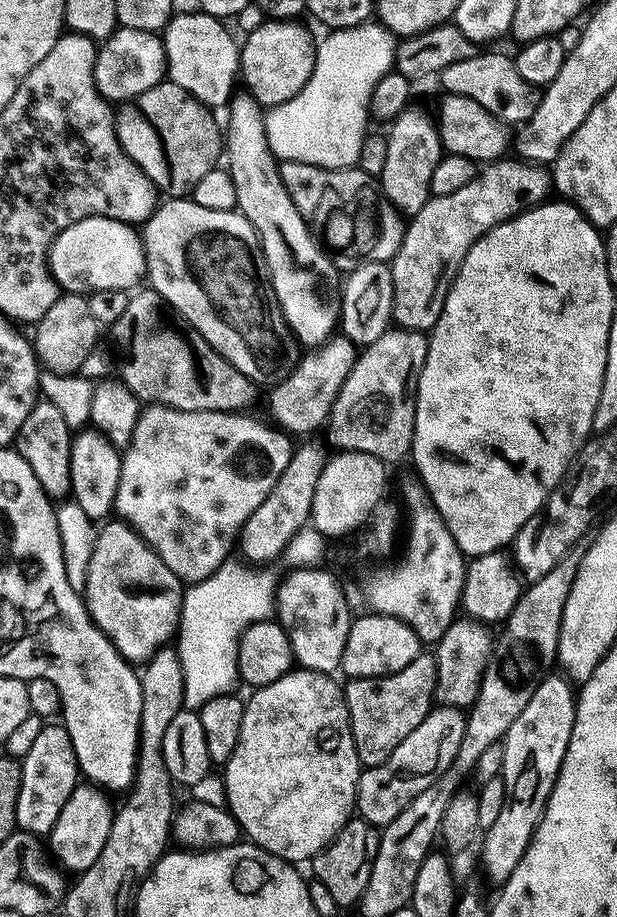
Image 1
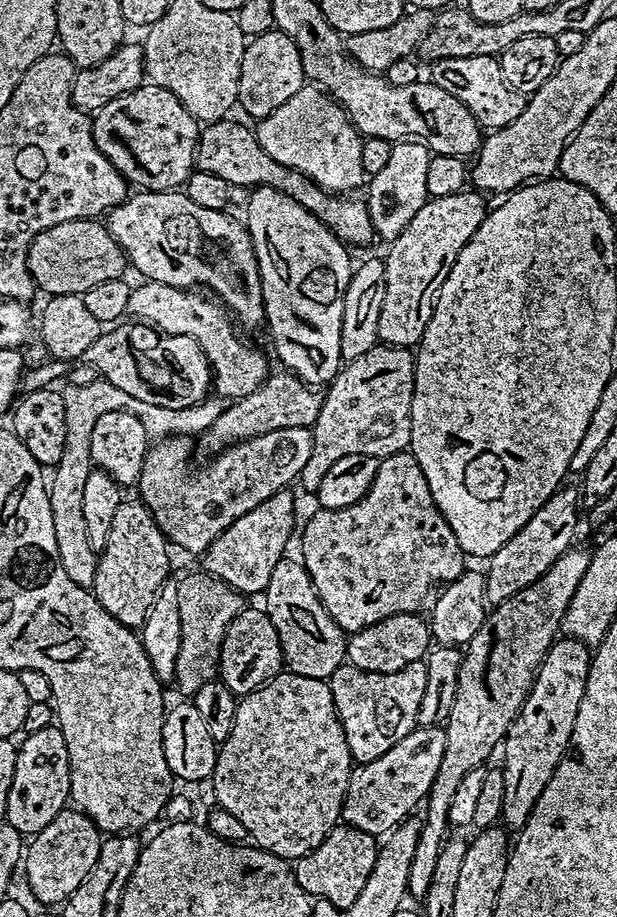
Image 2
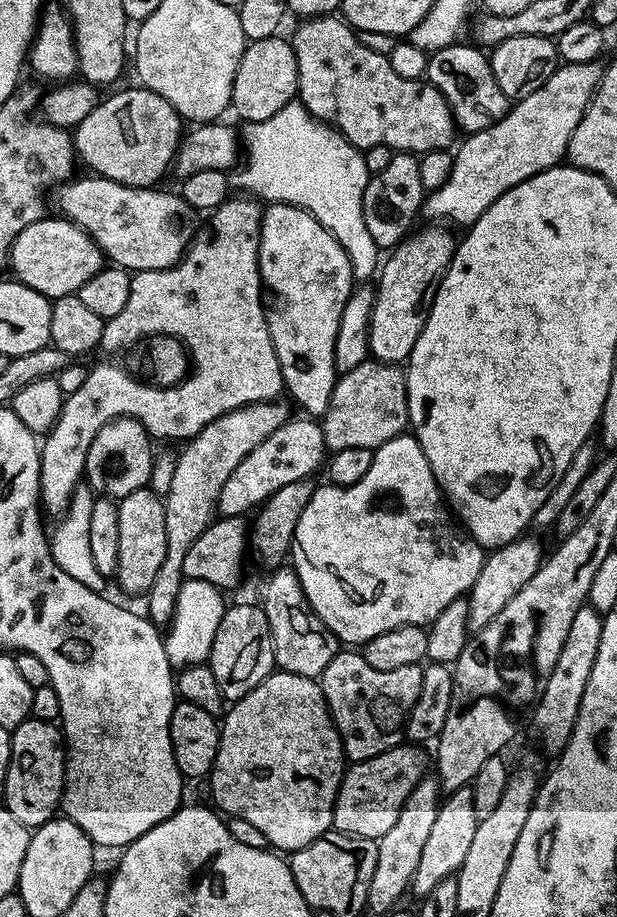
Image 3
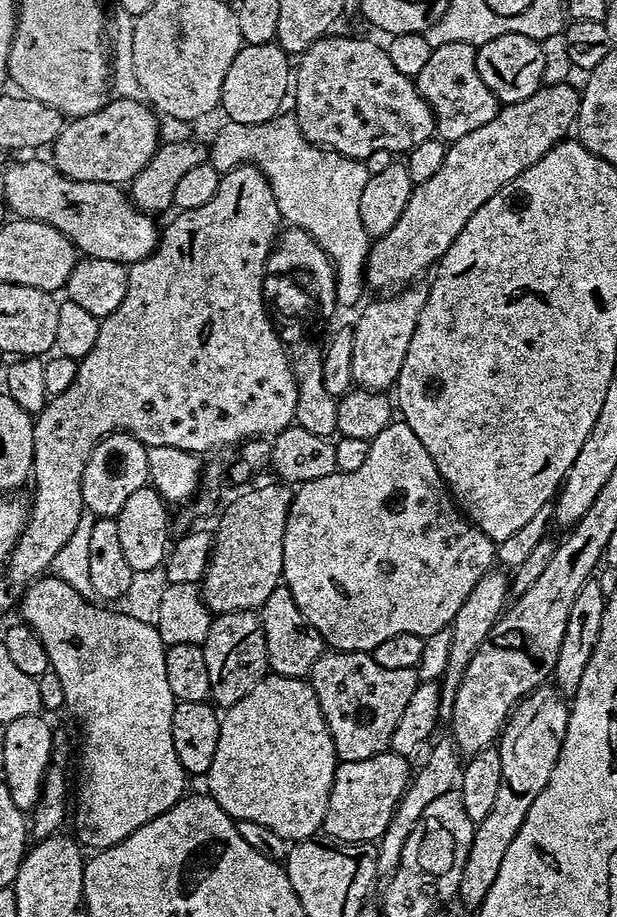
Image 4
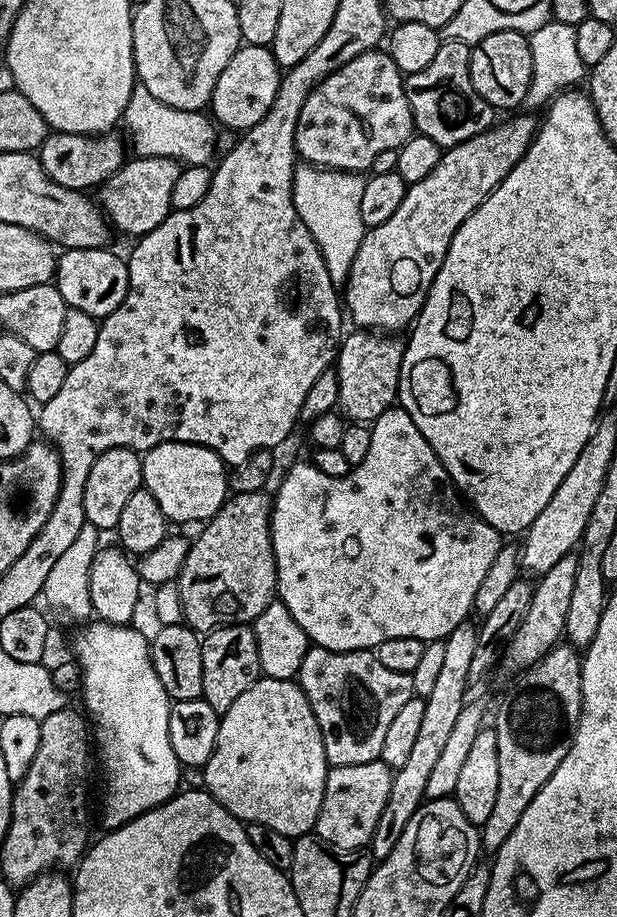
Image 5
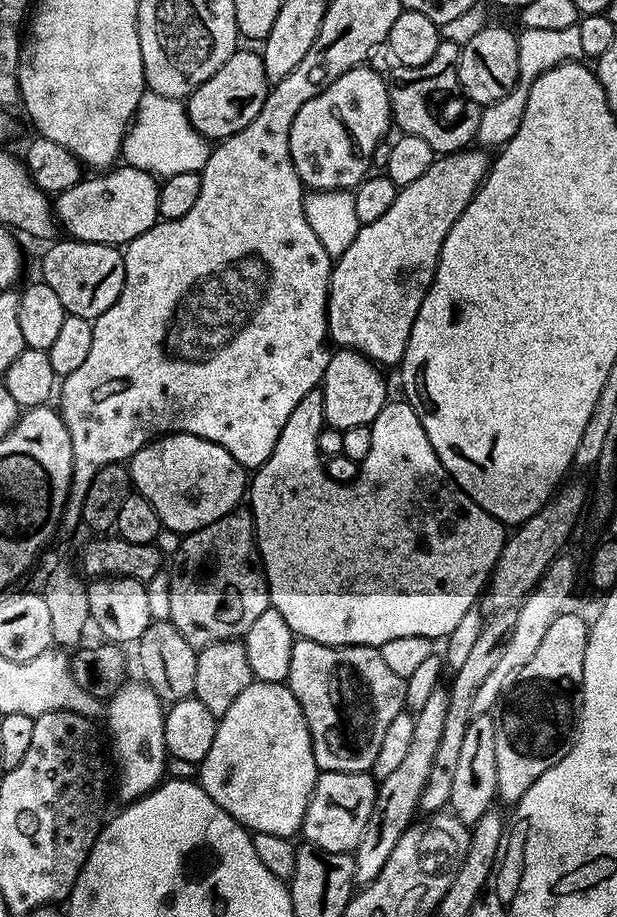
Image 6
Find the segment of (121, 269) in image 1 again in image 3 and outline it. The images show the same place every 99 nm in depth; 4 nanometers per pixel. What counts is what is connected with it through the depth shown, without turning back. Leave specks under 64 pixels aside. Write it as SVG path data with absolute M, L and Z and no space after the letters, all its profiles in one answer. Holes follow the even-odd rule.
M45 218L26 226L26 230L14 238L10 257L11 275L49 298L79 293L81 286L90 282L106 264L99 246L77 224L63 218L55 219Z

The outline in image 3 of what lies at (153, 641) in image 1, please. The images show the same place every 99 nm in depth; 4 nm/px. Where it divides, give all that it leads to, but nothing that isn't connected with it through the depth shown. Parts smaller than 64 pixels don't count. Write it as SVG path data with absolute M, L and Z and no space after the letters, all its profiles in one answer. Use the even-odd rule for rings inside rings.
M151 487L134 490L118 501L118 566L114 577L128 592L147 593L154 582L154 574L166 558L166 514L164 501L152 493Z

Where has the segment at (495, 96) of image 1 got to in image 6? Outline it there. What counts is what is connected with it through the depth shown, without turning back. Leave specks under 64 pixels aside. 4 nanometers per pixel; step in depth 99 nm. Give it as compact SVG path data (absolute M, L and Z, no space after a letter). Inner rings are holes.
M441 39L438 50L426 66L414 66L413 68L393 67L392 73L387 73L388 93L390 94L390 106L395 127L405 136L423 138L430 142L430 146L438 154L459 152L467 149L475 141L478 122L480 121L481 105L475 104L462 90L458 78L458 58L460 57L460 45Z

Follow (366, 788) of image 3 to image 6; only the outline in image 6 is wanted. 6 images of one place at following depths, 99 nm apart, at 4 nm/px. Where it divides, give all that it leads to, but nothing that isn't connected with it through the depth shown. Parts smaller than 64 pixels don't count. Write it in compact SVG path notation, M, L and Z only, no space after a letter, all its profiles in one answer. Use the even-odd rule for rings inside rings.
M320 772L304 815L302 836L322 850L355 853L374 810L378 781L368 772Z

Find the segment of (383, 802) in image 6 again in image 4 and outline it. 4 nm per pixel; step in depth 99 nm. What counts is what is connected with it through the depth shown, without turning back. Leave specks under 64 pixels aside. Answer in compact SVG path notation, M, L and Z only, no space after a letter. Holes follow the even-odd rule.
M489 570L466 594L466 602L462 602L458 614L452 620L450 625L452 630L452 645L450 646L450 658L446 662L446 670L442 677L442 687L440 690L440 714L441 717L448 718L452 715L452 707L456 698L456 691L466 674L466 666L470 666L470 658L478 654L478 646L486 642L490 630L500 620L506 611L506 605L510 600L510 580L507 575L504 576L497 570Z

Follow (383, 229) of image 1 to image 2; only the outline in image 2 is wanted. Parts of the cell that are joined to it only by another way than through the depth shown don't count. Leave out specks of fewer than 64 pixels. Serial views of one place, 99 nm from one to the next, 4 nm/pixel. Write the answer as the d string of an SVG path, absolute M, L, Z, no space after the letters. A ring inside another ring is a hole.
M227 118L205 123L200 130L200 141L196 143L194 168L197 172L218 174L218 178L226 178L226 182L230 186L237 186L236 184L248 184L247 186L265 184L271 188L276 188L282 194L294 198L294 202L301 204L310 214L319 216L324 221L324 225L336 235L338 240L343 240L345 245L368 244L371 240L374 240L368 206L363 199L351 200L353 197L348 194L326 194L325 189L321 188L319 184L315 184L308 176L303 176L302 173L290 166L282 166L282 162L278 162L274 158L270 158L270 154L266 154L266 150L260 145L260 140L255 131L249 125L238 124Z

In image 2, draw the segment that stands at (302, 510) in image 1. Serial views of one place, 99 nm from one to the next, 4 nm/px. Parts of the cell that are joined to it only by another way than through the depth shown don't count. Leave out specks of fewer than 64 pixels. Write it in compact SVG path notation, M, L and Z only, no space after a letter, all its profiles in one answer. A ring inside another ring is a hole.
M291 491L275 492L266 502L258 502L250 514L242 514L238 522L234 522L202 554L203 571L216 576L224 584L229 584L241 594L247 592L263 593L270 582L270 574L274 574L274 566L285 559L288 539L296 528L296 500Z

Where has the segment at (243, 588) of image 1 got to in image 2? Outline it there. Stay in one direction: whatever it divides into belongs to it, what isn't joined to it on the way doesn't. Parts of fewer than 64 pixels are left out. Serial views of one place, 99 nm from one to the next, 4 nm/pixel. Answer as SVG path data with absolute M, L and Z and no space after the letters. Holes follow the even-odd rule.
M199 574L179 581L178 611L182 613L182 646L178 650L175 687L180 687L181 697L191 698L207 680L217 675L220 647L224 632L242 607L241 593L224 584L216 576Z

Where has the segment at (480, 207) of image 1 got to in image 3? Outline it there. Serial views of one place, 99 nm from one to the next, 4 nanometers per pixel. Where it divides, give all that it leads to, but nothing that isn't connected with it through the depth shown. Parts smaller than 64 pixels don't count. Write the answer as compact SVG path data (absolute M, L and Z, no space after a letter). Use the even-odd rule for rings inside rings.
M424 227L428 228L413 231L387 253L388 261L380 272L380 284L375 285L376 301L368 327L368 351L371 359L382 364L400 366L407 361L414 350L414 342L418 342L418 334L422 334L434 294L440 289L442 278L456 253L457 241L452 240L447 227Z

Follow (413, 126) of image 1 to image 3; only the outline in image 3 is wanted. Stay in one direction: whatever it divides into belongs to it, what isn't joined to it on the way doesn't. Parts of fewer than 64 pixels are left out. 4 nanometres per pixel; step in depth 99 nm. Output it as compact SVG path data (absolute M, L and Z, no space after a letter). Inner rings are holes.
M396 152L390 158L390 166L369 179L364 191L364 228L368 236L383 250L391 250L409 235L412 219L421 211L425 190L422 178L418 178L419 159L410 152Z

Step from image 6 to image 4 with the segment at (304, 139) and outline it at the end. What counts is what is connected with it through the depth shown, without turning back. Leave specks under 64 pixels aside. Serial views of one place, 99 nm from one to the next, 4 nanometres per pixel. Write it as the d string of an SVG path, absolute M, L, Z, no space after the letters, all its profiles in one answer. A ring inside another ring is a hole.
M329 34L321 40L316 40L309 46L299 57L300 65L294 68L294 96L296 92L296 109L294 115L296 124L300 128L302 135L311 142L311 144L319 144L331 151L342 154L351 160L359 160L363 162L368 159L374 150L388 150L393 154L407 154L414 146L418 146L418 142L426 142L433 139L436 131L436 119L432 116L432 107L427 104L420 93L417 92L413 77L402 74L398 70L398 66L394 66L394 62L388 57L387 51L383 47L380 48L372 40L359 40L356 36L336 36L337 34Z

